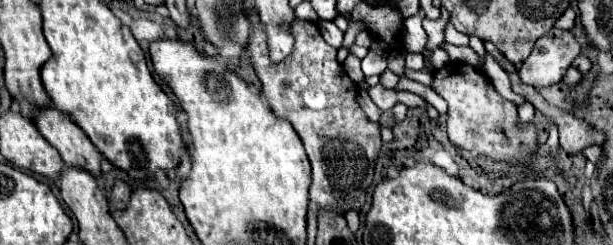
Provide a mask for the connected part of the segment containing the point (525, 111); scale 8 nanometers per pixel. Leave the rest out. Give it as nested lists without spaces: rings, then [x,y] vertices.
[[[527,101],[527,103],[523,103],[522,105],[517,107],[518,112],[518,122],[519,123],[530,123],[533,122],[535,112],[531,112],[534,107],[533,105]]]

